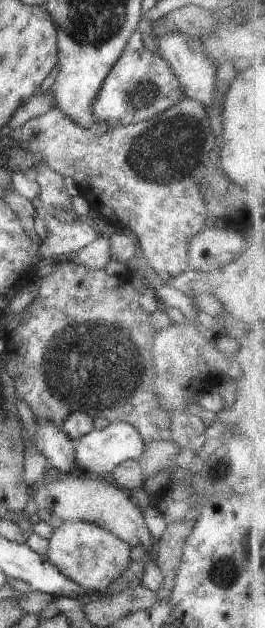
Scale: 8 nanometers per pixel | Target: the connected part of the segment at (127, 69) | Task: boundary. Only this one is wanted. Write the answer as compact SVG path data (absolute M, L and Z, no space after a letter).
M142 46L138 51L130 48L123 52L110 69L98 97L92 101L92 115L96 123L105 122L108 129L124 127L146 121L170 109L174 103L184 98L178 77L174 75L170 63L166 63L159 53Z

